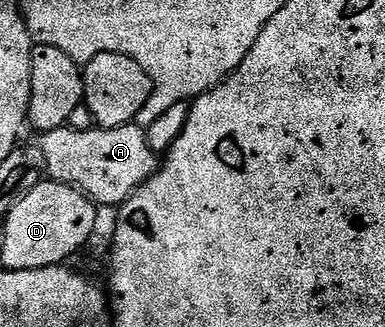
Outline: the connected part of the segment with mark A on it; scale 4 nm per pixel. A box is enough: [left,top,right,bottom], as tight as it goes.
[38,125,157,208]

